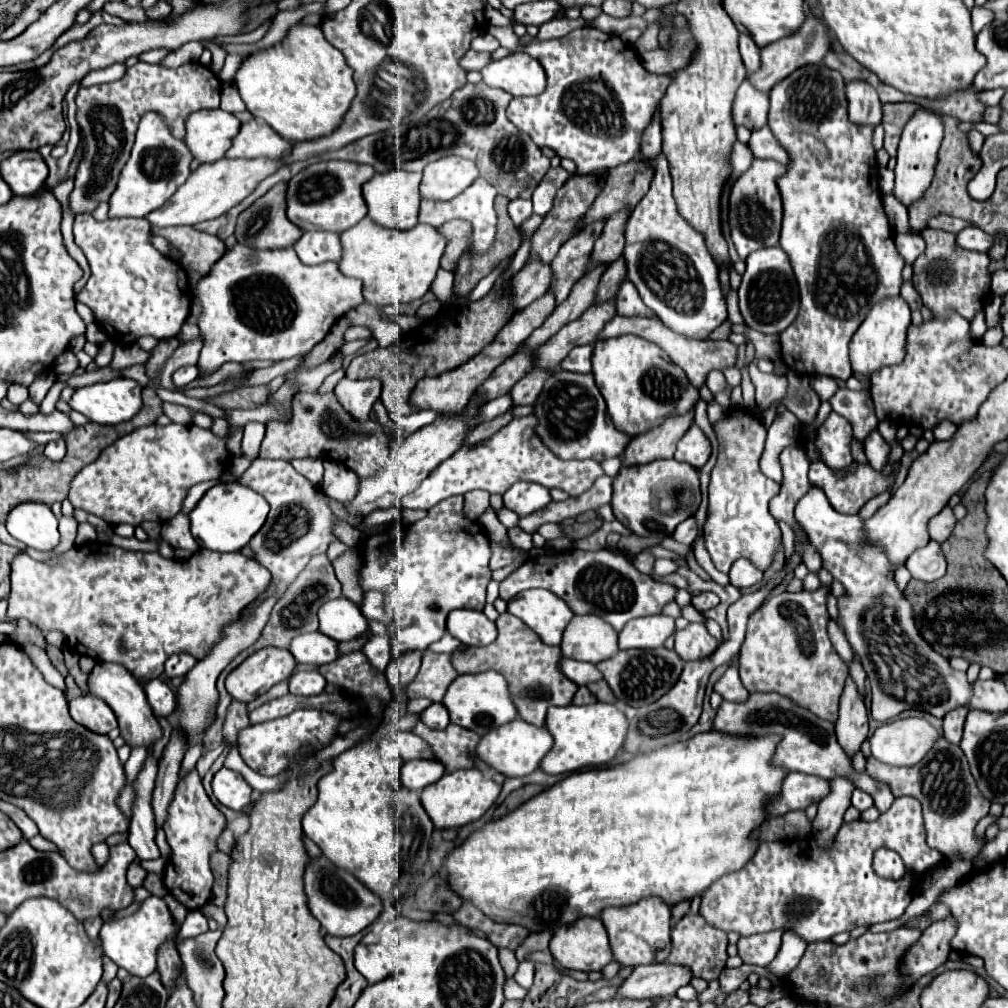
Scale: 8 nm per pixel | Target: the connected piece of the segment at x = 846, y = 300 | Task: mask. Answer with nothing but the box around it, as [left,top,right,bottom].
[769,64,905,382]

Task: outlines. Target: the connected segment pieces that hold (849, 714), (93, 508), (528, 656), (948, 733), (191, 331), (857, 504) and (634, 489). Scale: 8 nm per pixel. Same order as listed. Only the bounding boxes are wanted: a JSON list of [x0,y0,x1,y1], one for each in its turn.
[[835,678,867,758],[69,404,283,526],[453,612,577,726],[943,708,967,744],[177,322,199,342],[809,461,900,514],[613,460,701,536]]

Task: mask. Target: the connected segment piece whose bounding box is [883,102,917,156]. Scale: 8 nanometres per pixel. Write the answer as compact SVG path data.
M883 104L883 128L885 128L885 150L889 156L895 156L897 142L905 122L913 116L917 104Z

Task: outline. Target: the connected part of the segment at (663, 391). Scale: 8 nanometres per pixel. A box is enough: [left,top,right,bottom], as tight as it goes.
[593,336,699,436]

